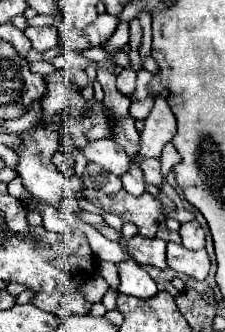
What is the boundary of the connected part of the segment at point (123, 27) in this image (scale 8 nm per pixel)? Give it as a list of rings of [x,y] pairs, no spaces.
[[[119,24],[117,30],[115,30],[115,34],[107,40],[105,50],[107,50],[107,54],[115,54],[115,52],[119,52],[119,48],[123,48],[127,42],[129,42],[129,24]]]

